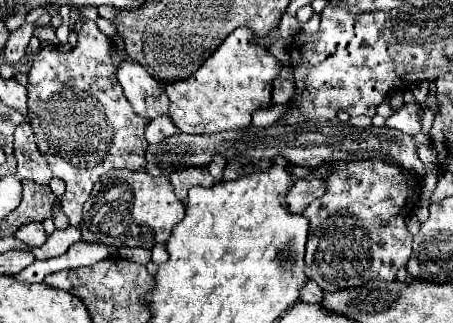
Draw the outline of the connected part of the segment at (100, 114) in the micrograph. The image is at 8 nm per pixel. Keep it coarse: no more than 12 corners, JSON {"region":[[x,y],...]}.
{"region":[[111,41],[33,55],[35,141],[83,203],[111,169],[145,169],[147,119],[127,103]]}

